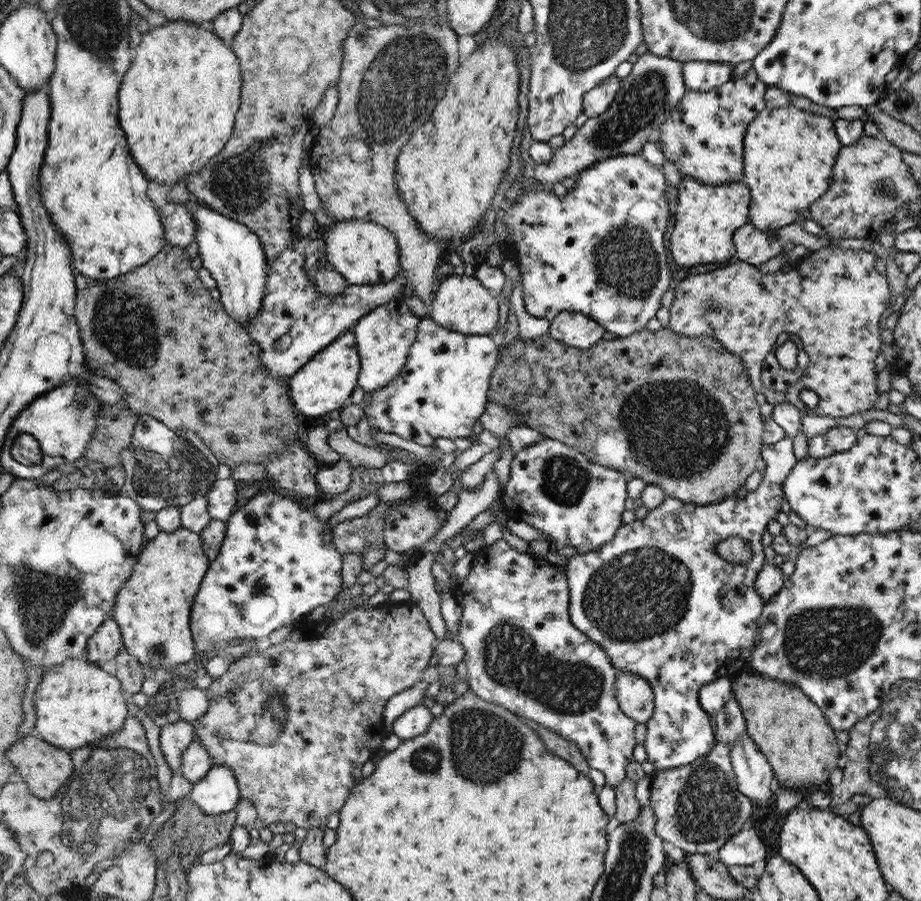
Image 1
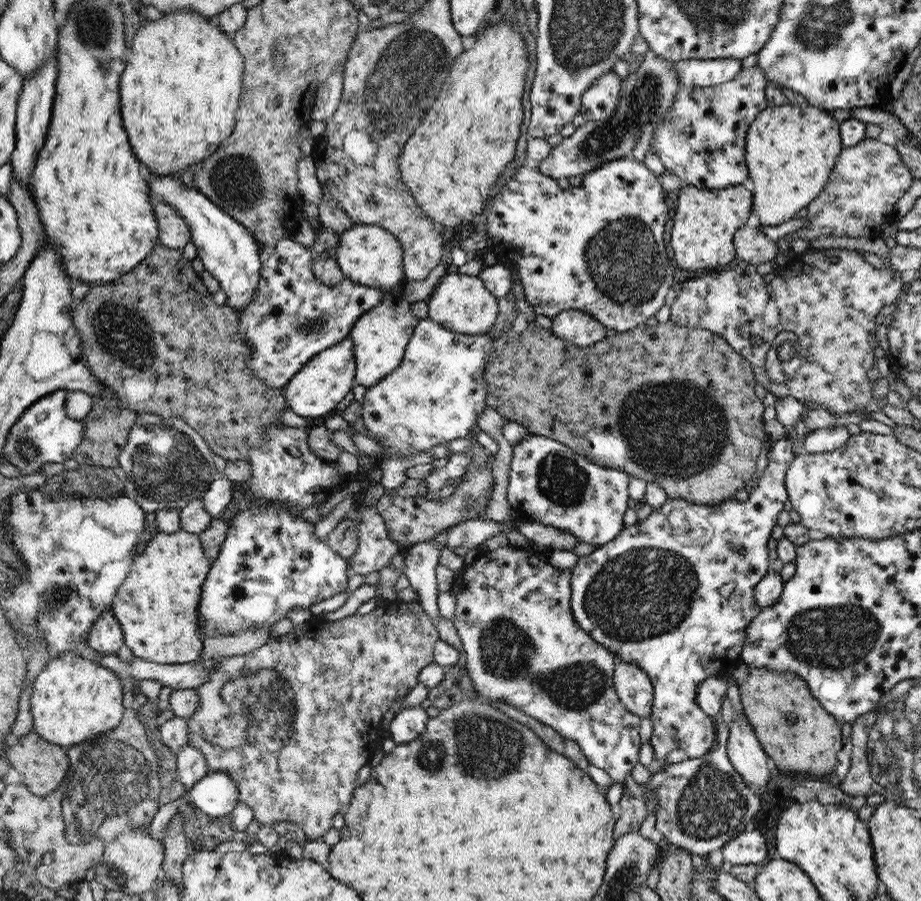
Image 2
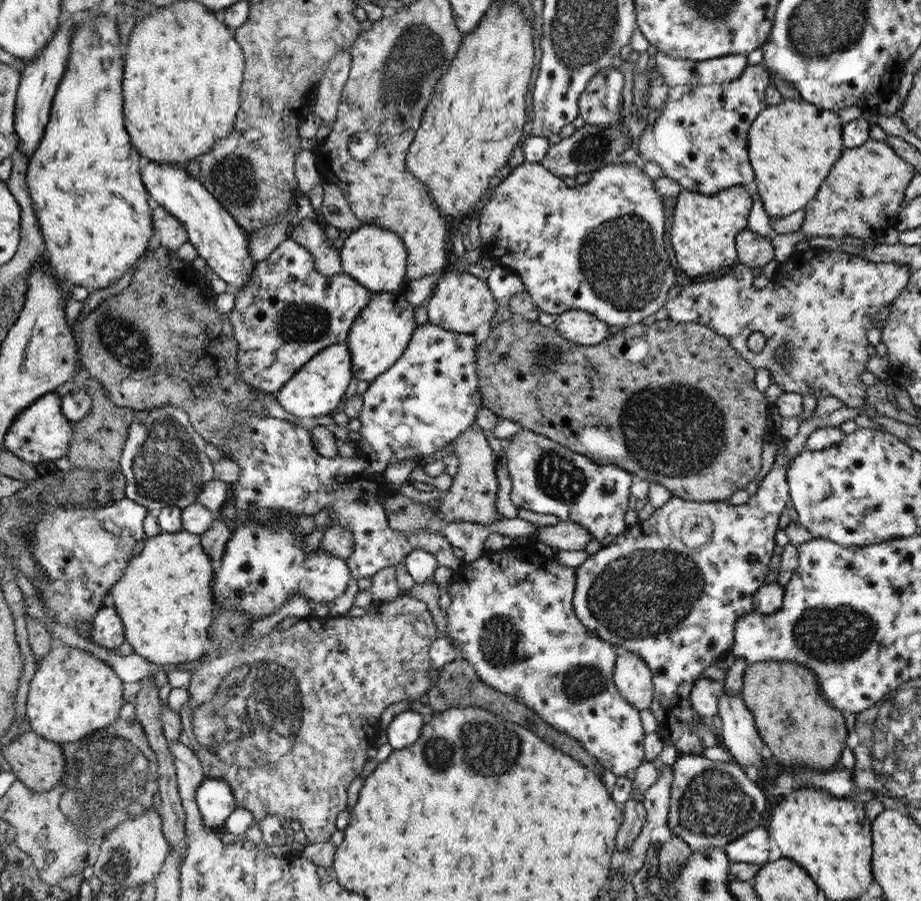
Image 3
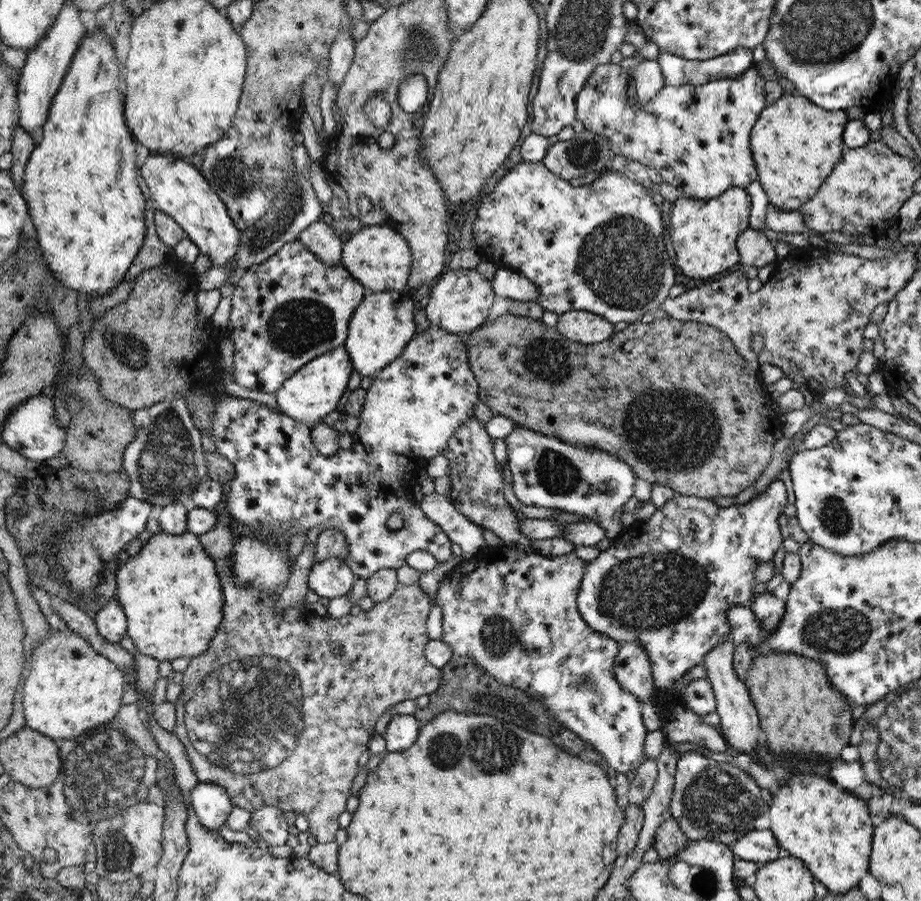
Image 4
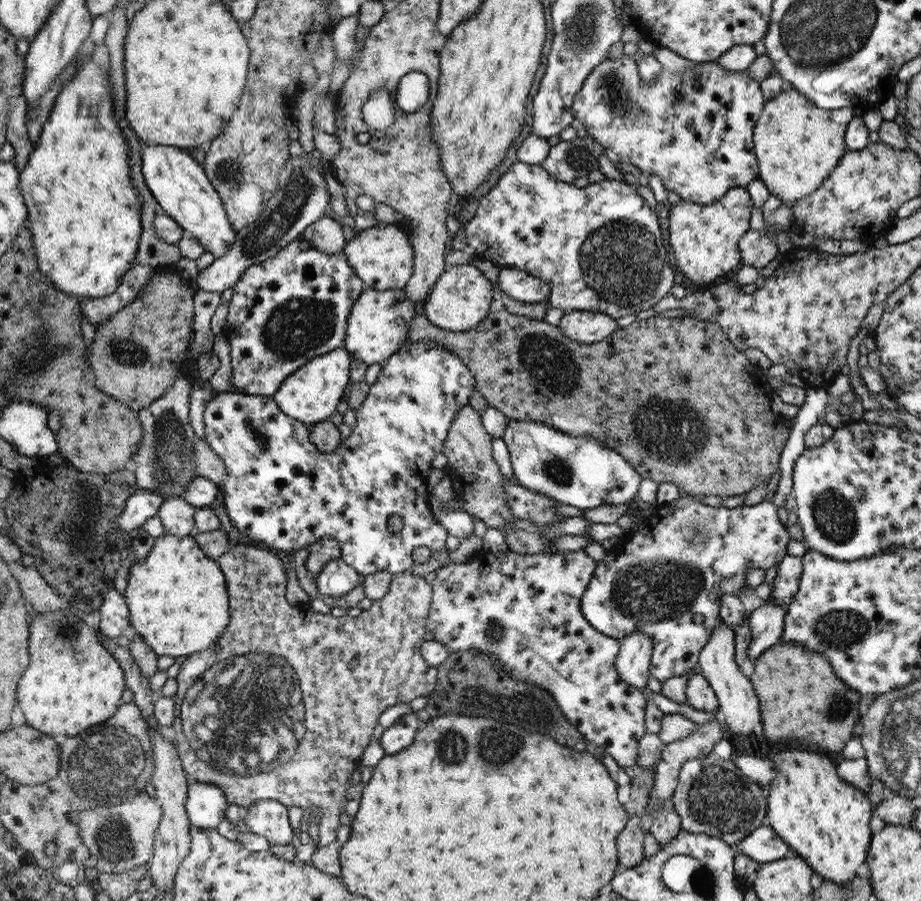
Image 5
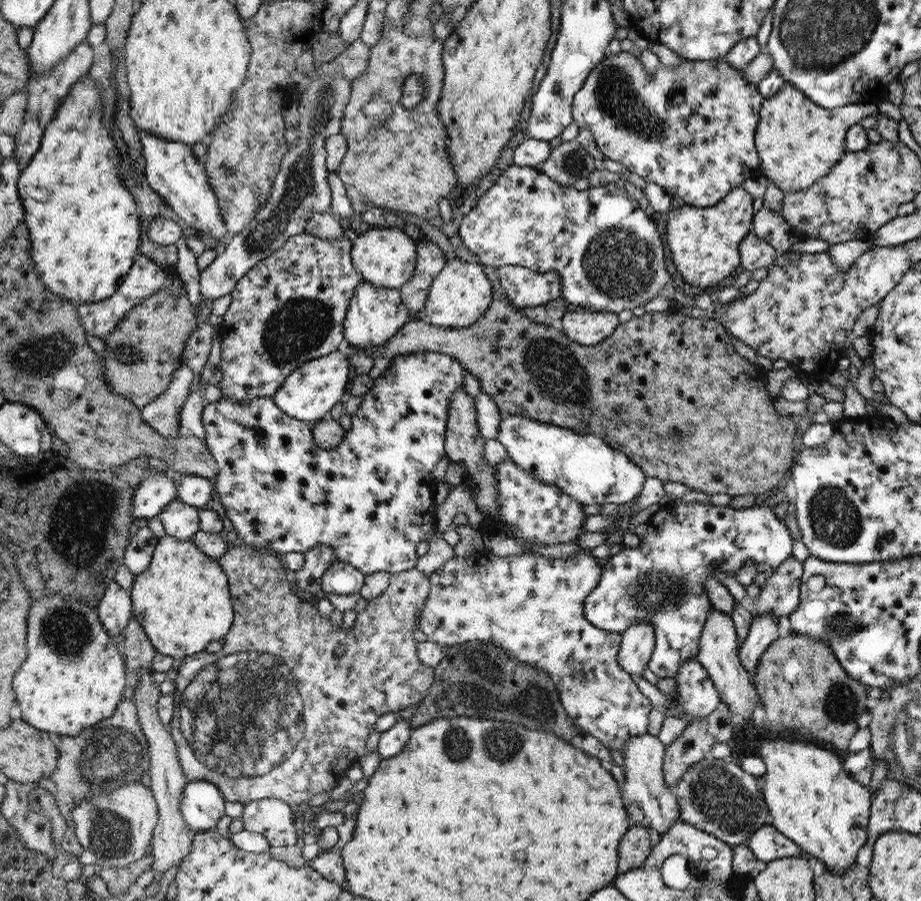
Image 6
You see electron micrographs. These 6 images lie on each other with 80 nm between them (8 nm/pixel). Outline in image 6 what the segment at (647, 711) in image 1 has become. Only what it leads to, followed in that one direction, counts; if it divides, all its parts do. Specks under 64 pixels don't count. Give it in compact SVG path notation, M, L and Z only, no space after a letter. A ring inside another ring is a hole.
M643 618L621 633L618 664L635 681L636 678L642 678L642 672L649 668L648 663L654 649L653 624Z

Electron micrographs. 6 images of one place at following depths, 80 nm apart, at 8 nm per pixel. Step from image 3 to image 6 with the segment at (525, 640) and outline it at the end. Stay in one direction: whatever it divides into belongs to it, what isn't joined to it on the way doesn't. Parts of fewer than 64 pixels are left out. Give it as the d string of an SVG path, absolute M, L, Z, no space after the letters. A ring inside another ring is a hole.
M580 551L577 555L568 558L552 559L536 553L520 553L503 557L492 552L482 553L479 556L452 557L442 568L430 574L429 581L431 582L431 590L427 597L426 605L423 606L422 617L420 620L419 630L424 632L428 641L434 641L443 645L445 648L454 646L455 644L465 644L468 641L476 642L491 642L498 648L501 648L505 654L518 662L533 664L538 670L543 670L549 674L550 679L556 683L558 687L558 695L560 702L568 717L575 721L575 725L579 728L582 734L590 734L600 741L606 749L612 749L622 752L624 745L628 743L628 738L631 736L642 736L648 730L648 714L654 708L650 700L640 692L632 677L625 670L620 668L617 661L618 651L621 645L621 633L602 630L601 627L596 627L588 619L584 613L585 601L588 596L597 588L597 584L601 580L602 566L597 558L587 551Z

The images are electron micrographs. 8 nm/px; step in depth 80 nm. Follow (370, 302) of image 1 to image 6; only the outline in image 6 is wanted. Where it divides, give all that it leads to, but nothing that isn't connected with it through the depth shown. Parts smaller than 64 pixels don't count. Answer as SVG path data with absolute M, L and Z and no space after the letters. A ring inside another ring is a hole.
M306 230L306 232L295 235L292 239L288 239L282 248L264 258L262 262L258 263L256 267L253 267L236 283L234 290L231 292L232 302L227 313L223 316L224 329L220 336L221 359L220 365L217 368L223 370L222 378L220 379L220 383L218 383L223 397L236 399L237 401L248 400L258 396L273 397L277 393L277 390L284 384L285 378L288 378L290 373L300 368L305 362L313 361L314 359L337 351L338 346L340 346L340 343L345 338L344 330L347 309L361 280L360 272L356 270L353 264L352 250L353 242L350 239L344 238L344 236L340 237L340 239L334 239L334 241L326 241L308 234Z

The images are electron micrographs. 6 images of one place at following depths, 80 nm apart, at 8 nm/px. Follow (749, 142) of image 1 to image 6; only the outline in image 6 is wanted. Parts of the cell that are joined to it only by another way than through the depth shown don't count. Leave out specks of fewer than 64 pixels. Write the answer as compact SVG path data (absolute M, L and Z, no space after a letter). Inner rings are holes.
M786 82L772 96L762 100L760 124L757 130L758 154L761 154L762 176L771 178L784 192L806 190L826 177L844 156L844 136L862 118L874 116L877 105L848 104L830 109L818 106L801 90Z

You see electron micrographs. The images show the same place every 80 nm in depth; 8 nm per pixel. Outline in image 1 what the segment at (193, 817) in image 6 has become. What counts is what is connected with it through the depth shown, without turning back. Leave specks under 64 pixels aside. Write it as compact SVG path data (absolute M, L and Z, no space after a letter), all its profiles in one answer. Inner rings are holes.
M213 766L204 778L193 784L189 797L206 814L224 816L235 808L241 794L232 767Z

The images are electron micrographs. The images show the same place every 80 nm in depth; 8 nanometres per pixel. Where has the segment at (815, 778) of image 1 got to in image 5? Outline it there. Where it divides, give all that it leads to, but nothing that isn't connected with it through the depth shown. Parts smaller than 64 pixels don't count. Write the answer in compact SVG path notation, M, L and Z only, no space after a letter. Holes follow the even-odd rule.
M777 642L763 652L754 662L754 673L750 675L750 681L754 686L754 691L760 700L761 722L763 723L764 734L770 742L778 746L805 747L816 746L820 751L840 752L852 741L852 730L858 720L858 702L860 693L854 691L848 683L842 683L838 679L832 662L828 655L818 654L808 647L794 642ZM828 726L832 726L832 734L844 734L844 736L826 736Z

